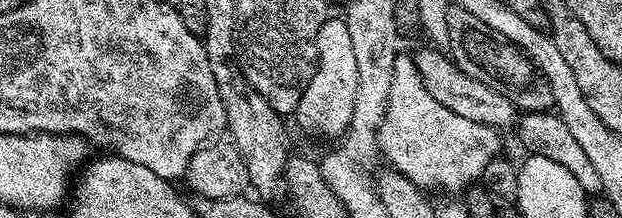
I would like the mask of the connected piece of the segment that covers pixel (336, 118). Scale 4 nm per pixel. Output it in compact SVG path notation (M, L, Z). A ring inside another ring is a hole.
M330 17L319 29L317 38L317 68L299 101L295 120L309 135L326 135L333 139L345 135L351 125L355 109L355 85L359 85L359 68L355 66L351 32L344 18Z

